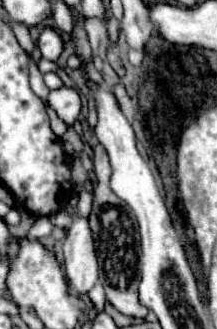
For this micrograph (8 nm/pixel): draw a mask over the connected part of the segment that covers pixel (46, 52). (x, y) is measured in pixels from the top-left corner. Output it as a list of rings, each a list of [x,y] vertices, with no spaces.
[[[47,27],[47,29],[43,29],[43,33],[39,37],[39,49],[41,49],[41,55],[45,59],[57,61],[59,55],[63,53],[63,49],[65,49],[65,39],[57,29]]]

